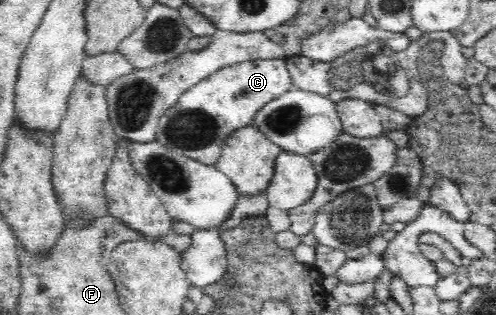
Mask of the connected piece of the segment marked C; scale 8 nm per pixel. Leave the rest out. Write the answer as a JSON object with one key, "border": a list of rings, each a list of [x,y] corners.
{"border":[[[285,58],[219,68],[186,90],[177,105],[161,116],[156,141],[203,165],[215,166],[227,139],[248,127],[261,107],[291,89],[291,75]]]}

